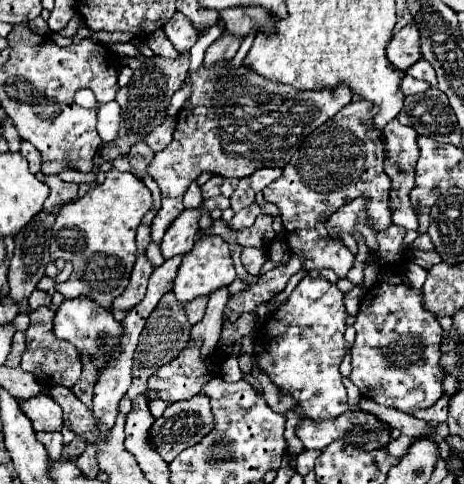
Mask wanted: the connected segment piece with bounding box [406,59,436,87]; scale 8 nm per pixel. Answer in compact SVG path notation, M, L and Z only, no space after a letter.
M424 59L416 61L416 65L412 65L412 69L408 69L406 73L412 75L414 79L424 79L424 81L428 81L432 87L436 85L436 73L434 73L432 65L430 65L428 61L424 61Z

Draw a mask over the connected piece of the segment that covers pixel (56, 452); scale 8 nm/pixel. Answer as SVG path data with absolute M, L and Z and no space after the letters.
M36 433L36 439L46 447L50 459L58 459L60 457L60 451L64 447L62 433Z

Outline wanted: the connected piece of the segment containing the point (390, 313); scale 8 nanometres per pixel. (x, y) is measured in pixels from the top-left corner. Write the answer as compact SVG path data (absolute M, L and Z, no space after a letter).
M382 281L366 291L360 303L360 313L356 315L354 321L356 341L352 347L352 373L350 373L350 379L360 389L362 397L410 413L414 409L432 407L444 395L440 369L440 339L434 337L424 339L424 323L438 323L438 319L422 309L420 289L414 289L410 285L388 285Z

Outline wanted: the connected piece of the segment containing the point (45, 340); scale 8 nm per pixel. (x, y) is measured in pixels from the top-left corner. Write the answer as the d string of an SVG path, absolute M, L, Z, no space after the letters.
M38 307L38 309L30 311L28 315L30 315L30 327L26 329L26 351L22 355L20 367L24 371L32 373L36 377L36 381L40 381L40 385L44 385L44 387L52 387L52 385L72 387L80 379L82 363L72 345L54 337L54 333L52 333L54 311L48 307Z

